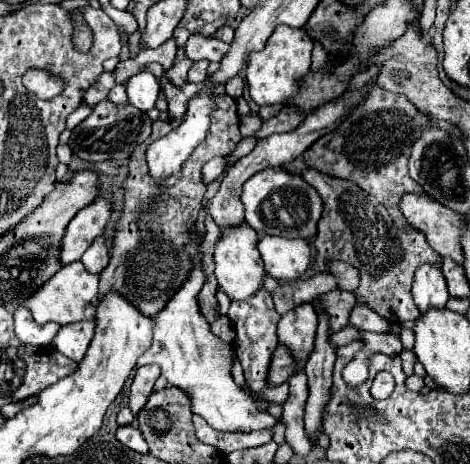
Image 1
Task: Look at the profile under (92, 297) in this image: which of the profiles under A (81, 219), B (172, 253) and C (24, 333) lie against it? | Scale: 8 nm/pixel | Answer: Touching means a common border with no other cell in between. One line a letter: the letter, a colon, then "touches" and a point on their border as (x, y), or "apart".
A: touches (72, 262)
B: touches (98, 287)
C: touches (36, 320)

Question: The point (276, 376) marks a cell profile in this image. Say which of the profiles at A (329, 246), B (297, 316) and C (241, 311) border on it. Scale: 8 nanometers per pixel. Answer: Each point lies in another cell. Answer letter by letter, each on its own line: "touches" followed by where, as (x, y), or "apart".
A: apart
B: touches (290, 351)
C: touches (268, 371)

